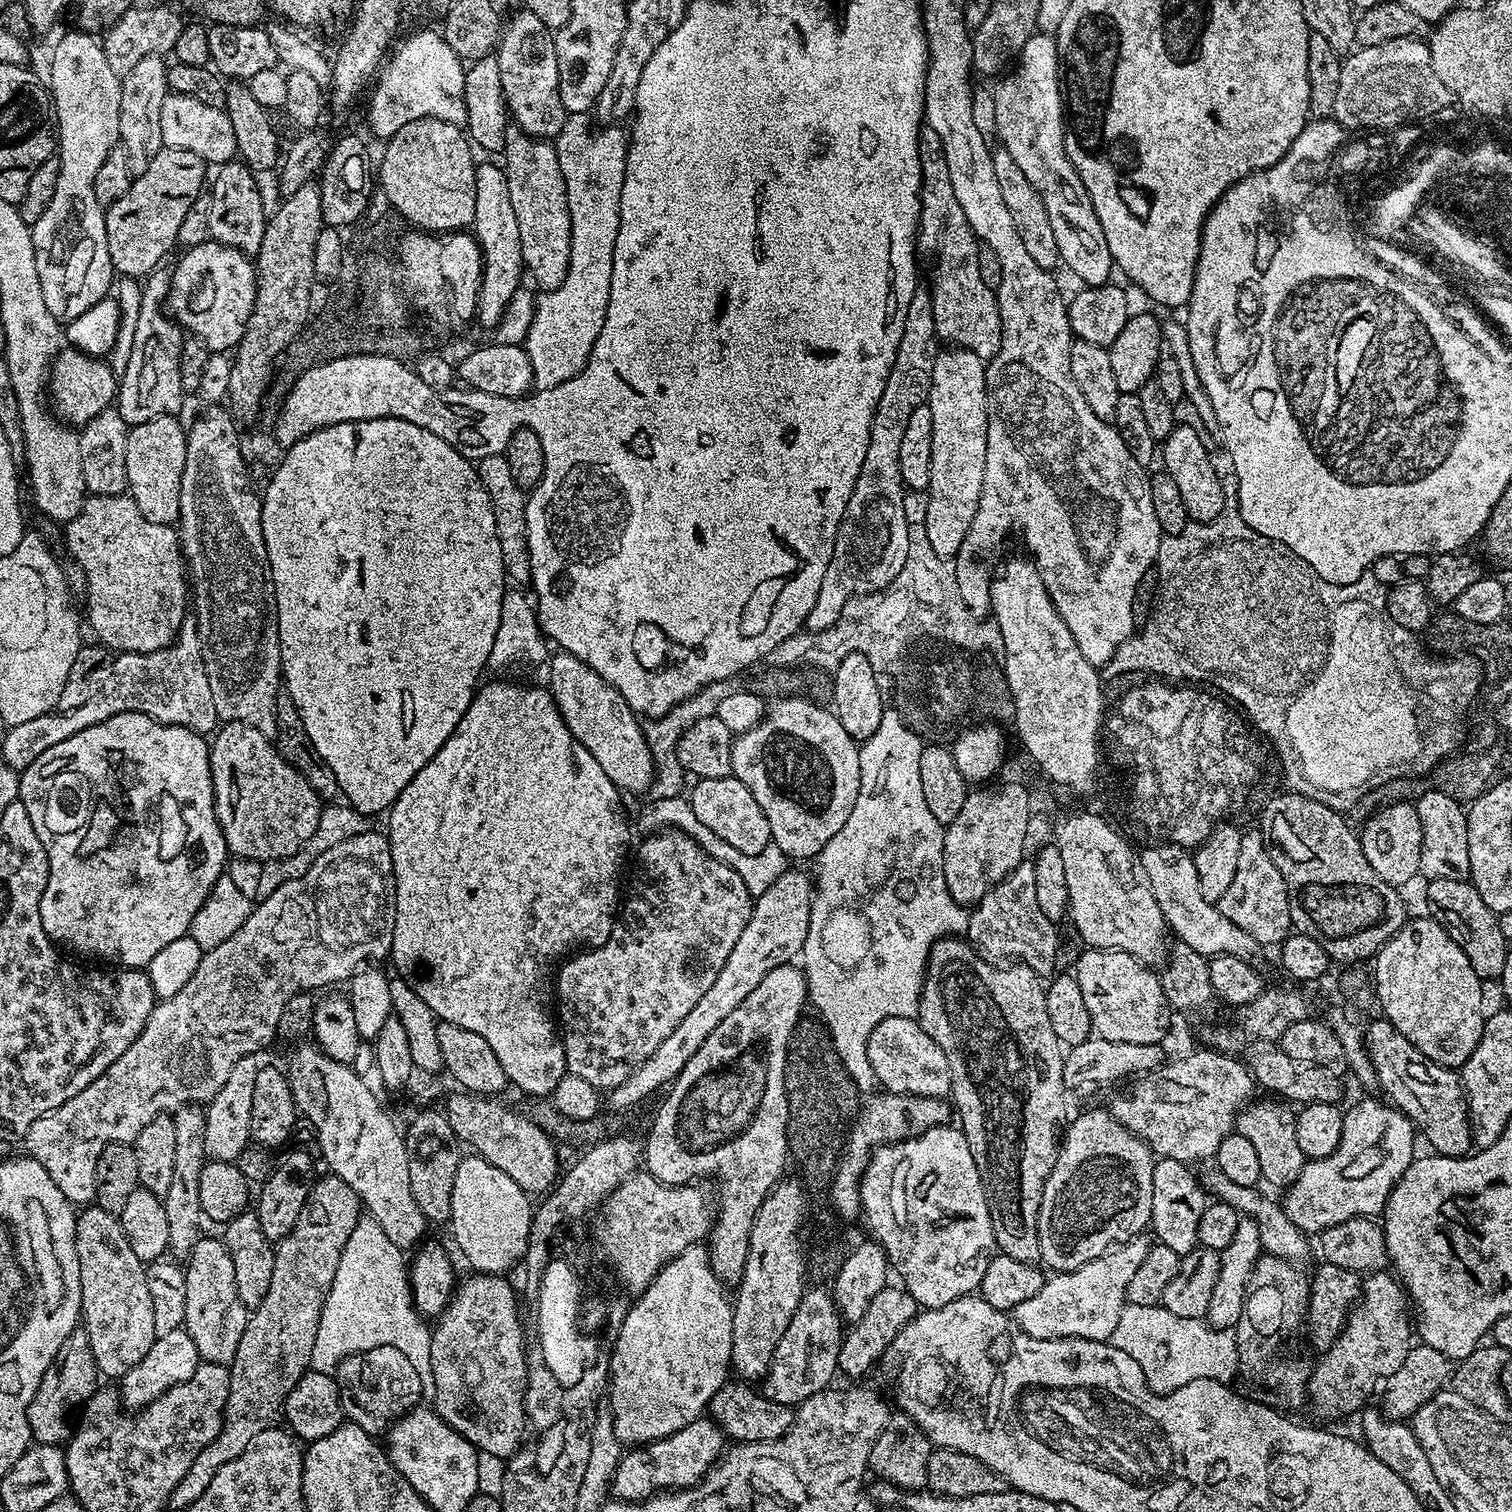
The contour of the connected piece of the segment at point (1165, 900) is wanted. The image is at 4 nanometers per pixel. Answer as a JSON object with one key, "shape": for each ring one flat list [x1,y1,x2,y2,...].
{"shape":[[1160,842,1157,848,1148,848,1139,853,1138,864,1142,875,1154,890,1154,898,1158,898,1158,906,1164,914,1171,935,1179,943,1190,946,1190,950,1198,950,1198,954,1207,956,1242,956,1252,958,1258,951,1258,945,1246,930,1234,926,1230,918,1220,913,1219,907,1206,898,1202,898,1202,890,1198,887,1198,870,1192,861,1193,853,1187,848,1179,848,1176,844]]}

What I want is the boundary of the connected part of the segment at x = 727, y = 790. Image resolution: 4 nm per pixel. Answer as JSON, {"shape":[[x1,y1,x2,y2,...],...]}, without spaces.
{"shape":[[730,775,726,778,696,780,693,785,690,803,694,814,706,826,706,830,718,834,722,842,730,842,730,846,734,846,734,850,742,850,742,854,758,854,772,843,770,822,766,822,762,806,758,806,754,794,750,794,750,790,741,780]]}

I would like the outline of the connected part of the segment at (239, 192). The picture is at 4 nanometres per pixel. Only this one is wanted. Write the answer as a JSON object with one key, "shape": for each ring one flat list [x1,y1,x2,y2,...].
{"shape":[[233,158,227,164,215,169,216,177,211,177,208,207,208,234,211,239,238,249,245,256,252,258,260,251,262,234,266,223,264,200,260,197,260,188,256,185,257,177,251,168,239,159]]}

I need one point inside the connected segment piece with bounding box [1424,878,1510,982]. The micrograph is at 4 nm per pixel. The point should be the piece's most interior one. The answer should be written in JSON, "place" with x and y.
{"place":[1455,904]}

